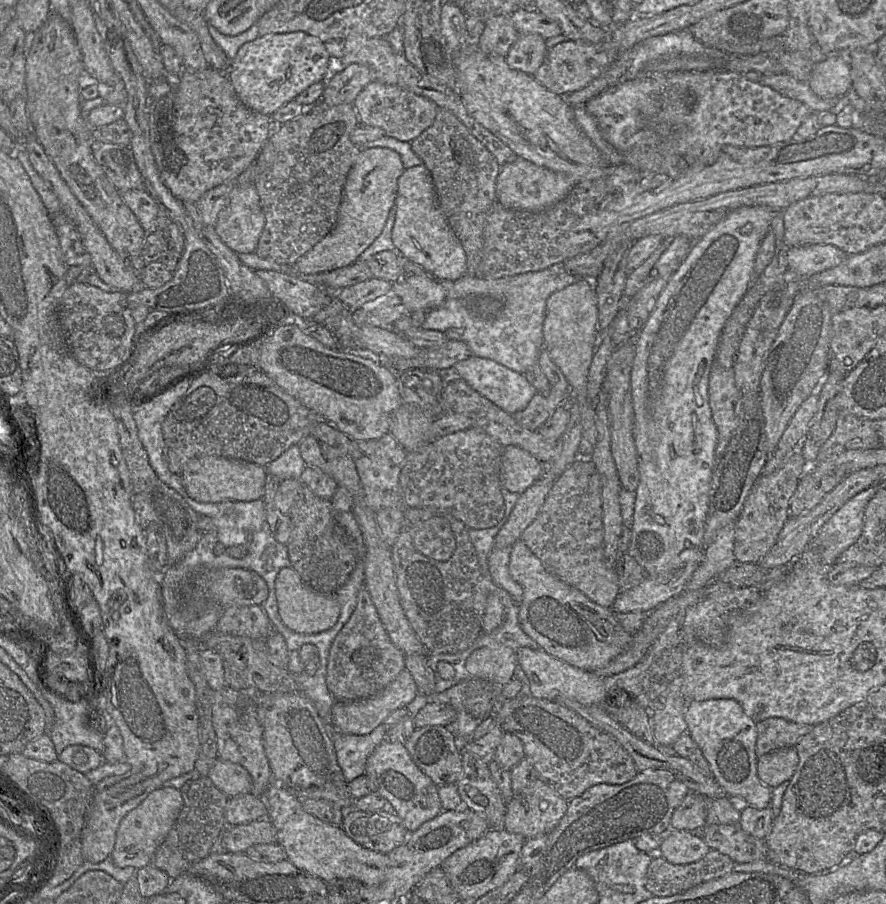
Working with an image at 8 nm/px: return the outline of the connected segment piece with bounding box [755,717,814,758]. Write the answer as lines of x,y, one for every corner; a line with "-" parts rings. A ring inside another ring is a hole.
773,717
757,722
756,728
755,751
759,758
776,749
795,747
797,742
814,728
814,725

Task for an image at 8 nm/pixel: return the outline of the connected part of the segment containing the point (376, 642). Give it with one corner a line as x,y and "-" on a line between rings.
368,590
358,593
357,605
330,647
326,685
335,701
356,701
385,689
405,667
404,654
392,643

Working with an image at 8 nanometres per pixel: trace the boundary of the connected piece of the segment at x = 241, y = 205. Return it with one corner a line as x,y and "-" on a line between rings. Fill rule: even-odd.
250,185
236,187
232,191
230,203
220,213
214,230
221,241
237,254
253,253
257,249
264,226
265,216
258,192
254,185

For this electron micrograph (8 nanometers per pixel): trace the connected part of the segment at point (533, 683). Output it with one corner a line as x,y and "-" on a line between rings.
682,614
674,617
656,639
644,658
634,667
616,675
600,677
595,672
582,670
555,658
541,648
531,649
524,647
518,649
516,651
518,664
529,680
530,695
535,698
555,701
559,697
564,696
583,705
600,705
603,707
603,702
605,702
609,693
622,689
627,692
631,700
635,700
644,692
643,679
647,676
652,664
665,650
681,643
682,619

